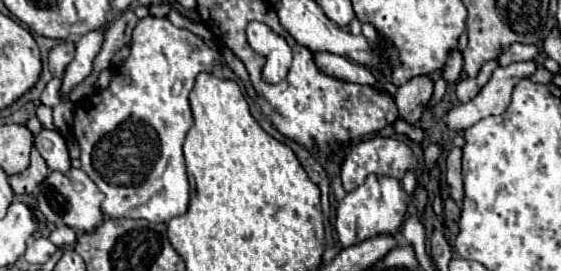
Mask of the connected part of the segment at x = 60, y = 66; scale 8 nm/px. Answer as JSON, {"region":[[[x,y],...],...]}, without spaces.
{"region":[[[62,42],[52,48],[50,52],[50,72],[56,78],[62,78],[66,72],[66,66],[74,58],[74,42]]]}

